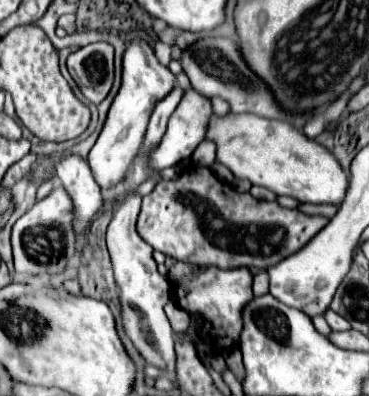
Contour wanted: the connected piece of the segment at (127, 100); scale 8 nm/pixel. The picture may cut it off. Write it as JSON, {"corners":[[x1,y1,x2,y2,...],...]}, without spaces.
{"corners":[[132,41,130,47,124,53,124,69,122,69,122,85,118,95,114,97,106,123,94,143,94,147,88,153,88,165,92,169,92,175,102,187,102,191,116,187,120,181,124,181,124,175,128,175,134,157,140,151,140,145,144,141,148,119,160,99,164,99,176,85,176,77,168,67,164,67,152,47,146,41]]}

